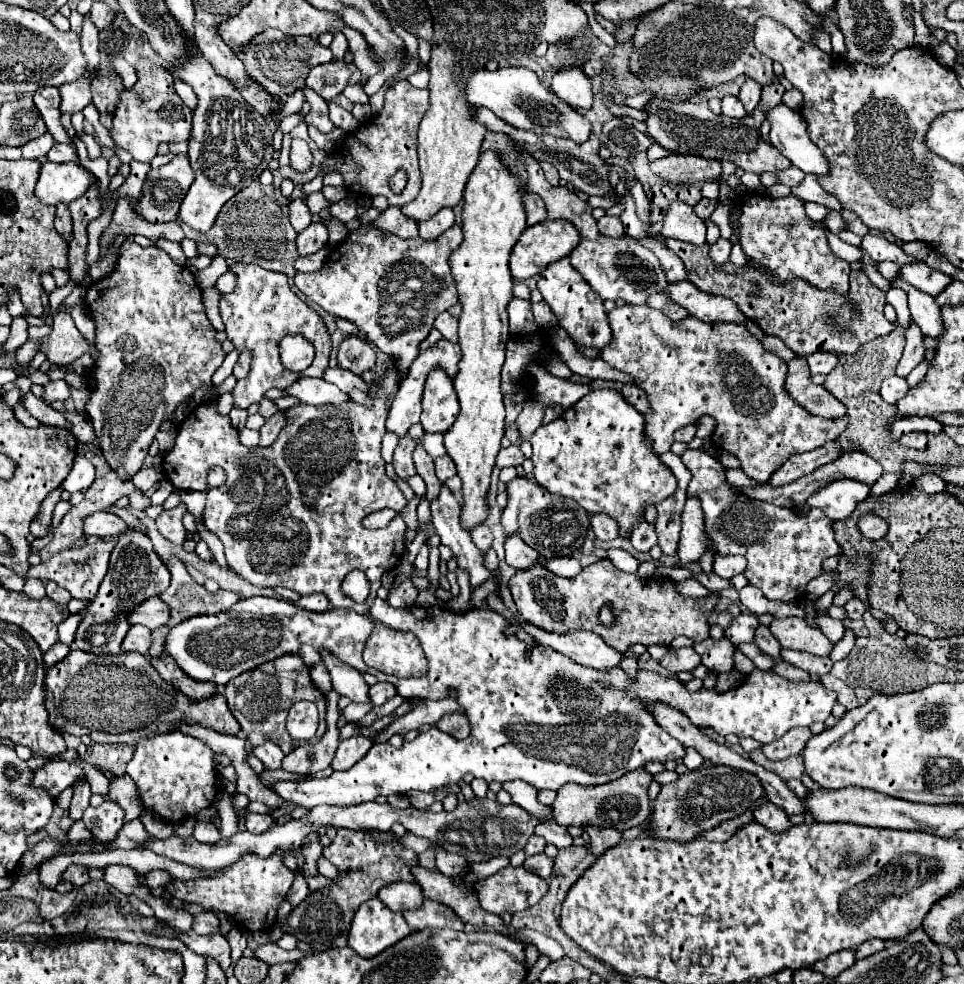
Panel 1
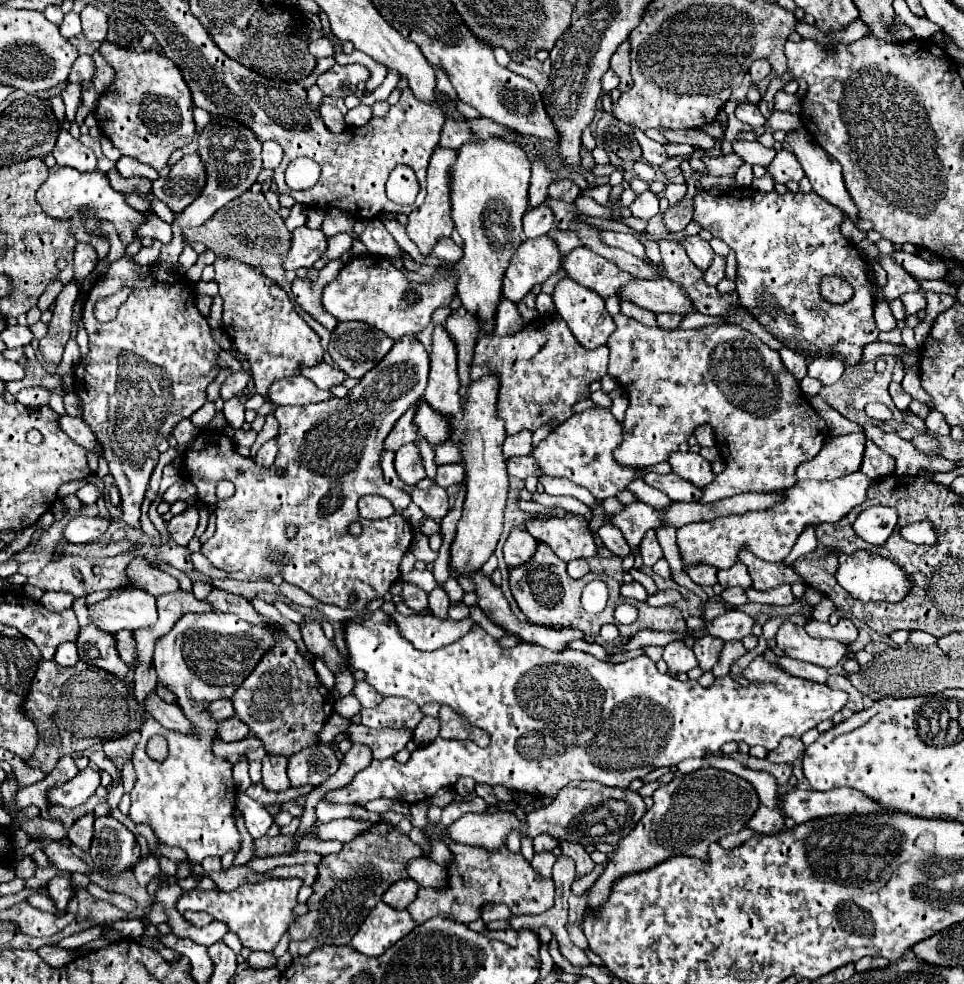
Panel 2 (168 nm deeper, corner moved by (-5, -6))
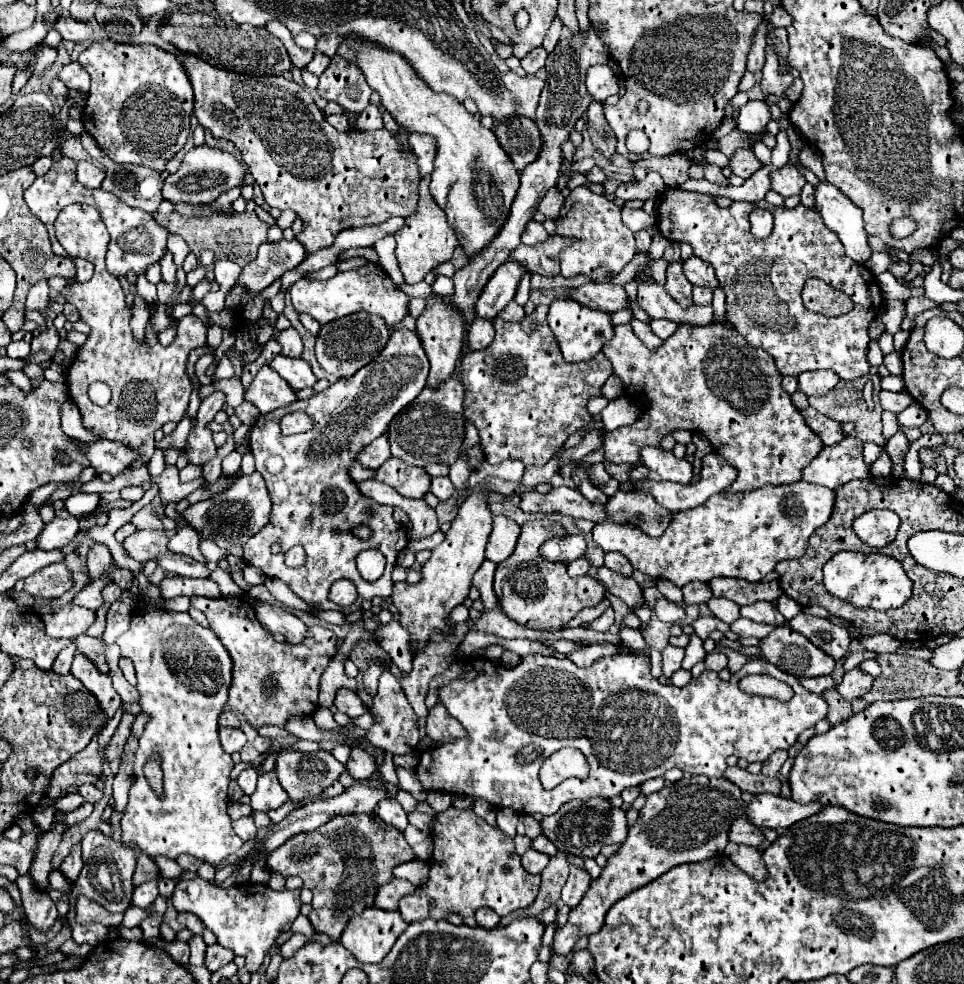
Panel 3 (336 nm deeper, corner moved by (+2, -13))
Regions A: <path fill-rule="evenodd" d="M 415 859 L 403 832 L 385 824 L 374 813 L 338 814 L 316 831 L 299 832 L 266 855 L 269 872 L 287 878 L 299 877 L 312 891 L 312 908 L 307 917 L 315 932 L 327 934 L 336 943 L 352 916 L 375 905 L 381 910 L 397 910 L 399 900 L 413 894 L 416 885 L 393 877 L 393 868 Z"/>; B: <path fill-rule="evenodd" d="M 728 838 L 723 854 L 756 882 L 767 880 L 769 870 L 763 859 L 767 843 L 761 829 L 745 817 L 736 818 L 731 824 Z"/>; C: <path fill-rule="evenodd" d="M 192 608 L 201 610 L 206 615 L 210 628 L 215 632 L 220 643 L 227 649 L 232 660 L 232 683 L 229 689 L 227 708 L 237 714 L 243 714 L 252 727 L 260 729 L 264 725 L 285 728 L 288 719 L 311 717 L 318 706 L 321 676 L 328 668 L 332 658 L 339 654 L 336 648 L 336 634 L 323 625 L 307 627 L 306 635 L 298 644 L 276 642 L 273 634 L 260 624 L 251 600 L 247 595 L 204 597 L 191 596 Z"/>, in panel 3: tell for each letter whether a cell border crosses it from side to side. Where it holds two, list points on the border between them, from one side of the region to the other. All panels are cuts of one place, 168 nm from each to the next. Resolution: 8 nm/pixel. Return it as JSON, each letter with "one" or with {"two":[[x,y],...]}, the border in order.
{"A":{"two":[[393,877],[378,888],[373,900],[374,904]]},"B":{"two":[[729,841],[746,845],[763,847]]},"C":"one"}

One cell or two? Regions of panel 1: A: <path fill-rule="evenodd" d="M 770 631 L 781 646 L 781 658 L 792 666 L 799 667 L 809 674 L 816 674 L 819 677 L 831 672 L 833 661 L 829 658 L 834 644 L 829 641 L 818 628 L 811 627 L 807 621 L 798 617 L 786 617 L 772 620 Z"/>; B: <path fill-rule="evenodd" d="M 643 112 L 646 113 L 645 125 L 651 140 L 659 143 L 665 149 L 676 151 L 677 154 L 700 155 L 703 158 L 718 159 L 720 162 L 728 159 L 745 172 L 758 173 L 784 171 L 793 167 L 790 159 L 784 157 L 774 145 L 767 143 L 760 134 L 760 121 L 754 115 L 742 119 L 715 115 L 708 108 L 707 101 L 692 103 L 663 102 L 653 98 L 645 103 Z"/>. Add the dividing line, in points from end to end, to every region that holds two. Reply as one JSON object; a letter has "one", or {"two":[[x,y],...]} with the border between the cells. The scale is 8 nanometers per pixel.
{"A":{"two":[[781,647],[795,648],[818,656],[828,656]]},"B":"one"}

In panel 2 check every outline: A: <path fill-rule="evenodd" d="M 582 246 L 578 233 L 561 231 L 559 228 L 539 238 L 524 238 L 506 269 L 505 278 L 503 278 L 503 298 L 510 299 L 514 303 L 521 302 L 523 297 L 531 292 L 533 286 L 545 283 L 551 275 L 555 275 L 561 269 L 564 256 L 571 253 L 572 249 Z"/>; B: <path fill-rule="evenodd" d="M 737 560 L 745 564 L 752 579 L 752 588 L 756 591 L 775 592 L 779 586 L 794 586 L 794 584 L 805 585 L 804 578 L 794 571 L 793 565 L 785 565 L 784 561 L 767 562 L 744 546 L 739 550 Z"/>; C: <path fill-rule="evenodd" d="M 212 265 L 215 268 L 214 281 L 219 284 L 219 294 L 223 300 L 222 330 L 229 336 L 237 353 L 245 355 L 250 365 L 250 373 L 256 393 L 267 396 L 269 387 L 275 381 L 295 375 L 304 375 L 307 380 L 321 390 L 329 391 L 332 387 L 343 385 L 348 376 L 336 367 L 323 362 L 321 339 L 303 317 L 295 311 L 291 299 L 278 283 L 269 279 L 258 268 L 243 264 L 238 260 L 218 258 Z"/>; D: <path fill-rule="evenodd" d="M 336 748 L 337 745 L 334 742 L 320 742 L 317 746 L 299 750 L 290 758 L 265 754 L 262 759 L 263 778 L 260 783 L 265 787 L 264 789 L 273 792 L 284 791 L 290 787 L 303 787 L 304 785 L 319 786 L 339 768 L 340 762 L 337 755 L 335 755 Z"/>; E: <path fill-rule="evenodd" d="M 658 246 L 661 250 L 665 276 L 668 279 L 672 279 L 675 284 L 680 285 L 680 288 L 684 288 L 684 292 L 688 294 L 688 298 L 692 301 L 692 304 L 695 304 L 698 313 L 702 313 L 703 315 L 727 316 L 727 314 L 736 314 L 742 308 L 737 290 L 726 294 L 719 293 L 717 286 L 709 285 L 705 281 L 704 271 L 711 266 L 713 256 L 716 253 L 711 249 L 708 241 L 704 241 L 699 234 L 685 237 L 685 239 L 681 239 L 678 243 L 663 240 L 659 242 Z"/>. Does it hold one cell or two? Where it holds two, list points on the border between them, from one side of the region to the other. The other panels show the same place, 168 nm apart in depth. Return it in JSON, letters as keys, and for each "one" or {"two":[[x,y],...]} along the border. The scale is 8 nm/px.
{"A":{"two":[[547,236],[556,244],[563,256]]},"B":"one","C":{"two":[[322,362],[320,361],[315,365],[304,365],[301,368],[302,373]]},"D":{"two":[[288,758],[286,773],[291,786]]},"E":{"two":[[677,243],[683,247],[688,258],[703,271]]}}

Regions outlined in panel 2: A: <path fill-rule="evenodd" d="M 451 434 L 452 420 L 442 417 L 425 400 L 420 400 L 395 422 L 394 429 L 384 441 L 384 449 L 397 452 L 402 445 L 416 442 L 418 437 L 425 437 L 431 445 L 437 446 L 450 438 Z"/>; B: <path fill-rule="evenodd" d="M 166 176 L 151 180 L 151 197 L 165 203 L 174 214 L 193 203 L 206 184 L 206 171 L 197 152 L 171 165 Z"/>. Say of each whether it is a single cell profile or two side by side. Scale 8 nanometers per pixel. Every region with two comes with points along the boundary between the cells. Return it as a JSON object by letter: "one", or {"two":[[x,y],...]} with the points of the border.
{"A":{"two":[[419,403],[413,420],[418,436]]},"B":"one"}

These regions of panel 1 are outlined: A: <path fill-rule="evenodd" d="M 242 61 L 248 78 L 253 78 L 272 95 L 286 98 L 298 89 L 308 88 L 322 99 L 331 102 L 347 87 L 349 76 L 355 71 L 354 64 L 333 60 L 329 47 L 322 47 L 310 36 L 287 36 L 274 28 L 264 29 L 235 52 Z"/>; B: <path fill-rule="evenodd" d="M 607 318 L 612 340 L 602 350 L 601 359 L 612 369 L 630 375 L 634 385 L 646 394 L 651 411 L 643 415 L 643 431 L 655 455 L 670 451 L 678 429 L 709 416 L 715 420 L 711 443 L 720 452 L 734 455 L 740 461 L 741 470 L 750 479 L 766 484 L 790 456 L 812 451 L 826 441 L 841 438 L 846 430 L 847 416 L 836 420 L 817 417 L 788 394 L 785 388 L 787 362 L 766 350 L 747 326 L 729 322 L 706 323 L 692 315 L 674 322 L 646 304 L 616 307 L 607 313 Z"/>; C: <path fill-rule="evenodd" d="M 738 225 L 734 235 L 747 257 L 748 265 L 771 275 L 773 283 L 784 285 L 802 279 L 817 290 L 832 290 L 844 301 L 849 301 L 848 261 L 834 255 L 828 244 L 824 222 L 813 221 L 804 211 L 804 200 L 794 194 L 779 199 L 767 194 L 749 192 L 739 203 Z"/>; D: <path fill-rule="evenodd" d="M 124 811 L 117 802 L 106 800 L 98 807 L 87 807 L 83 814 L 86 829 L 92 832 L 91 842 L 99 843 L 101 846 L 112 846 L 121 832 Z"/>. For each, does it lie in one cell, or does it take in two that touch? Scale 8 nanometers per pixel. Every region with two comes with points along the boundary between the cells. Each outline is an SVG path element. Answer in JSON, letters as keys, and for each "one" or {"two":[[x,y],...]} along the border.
{"A":{"two":[[332,59],[330,62],[316,65],[304,77],[305,87]]},"B":"one","C":"one","D":"one"}

